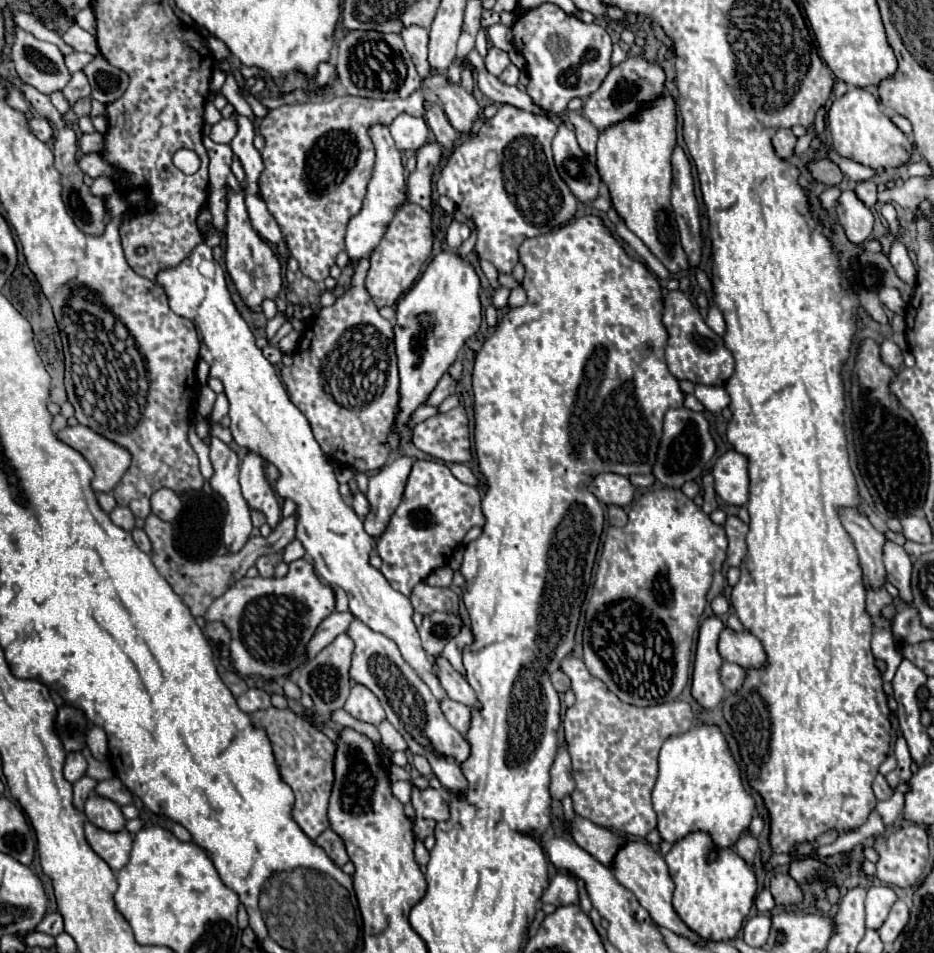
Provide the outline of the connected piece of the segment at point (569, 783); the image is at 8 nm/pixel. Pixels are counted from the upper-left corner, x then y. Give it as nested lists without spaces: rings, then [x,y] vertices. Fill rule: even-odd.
[[[563,742],[557,750],[555,762],[551,766],[551,796],[561,800],[565,794],[571,794],[575,790],[573,774],[571,774],[571,756],[567,750],[567,744]]]

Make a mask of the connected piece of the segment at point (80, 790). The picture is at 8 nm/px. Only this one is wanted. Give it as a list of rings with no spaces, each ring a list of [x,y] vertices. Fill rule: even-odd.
[[[83,776],[83,778],[79,778],[79,780],[73,784],[73,804],[75,804],[79,810],[83,810],[85,800],[87,800],[89,794],[95,790],[95,786],[97,786],[97,780],[93,780],[93,778],[89,778],[89,776]]]

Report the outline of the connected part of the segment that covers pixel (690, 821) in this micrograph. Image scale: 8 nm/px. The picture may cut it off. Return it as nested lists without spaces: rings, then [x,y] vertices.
[[[699,724],[665,740],[659,752],[659,776],[653,788],[653,808],[659,818],[657,830],[667,842],[677,842],[697,828],[709,832],[715,846],[727,848],[737,842],[739,834],[751,822],[755,800],[743,786],[741,770],[719,726]]]

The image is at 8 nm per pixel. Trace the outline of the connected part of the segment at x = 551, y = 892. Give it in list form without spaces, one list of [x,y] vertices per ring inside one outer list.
[[[557,874],[545,894],[541,896],[541,902],[545,904],[555,904],[555,906],[569,906],[569,904],[579,904],[579,888],[577,882],[567,876],[567,874]]]

